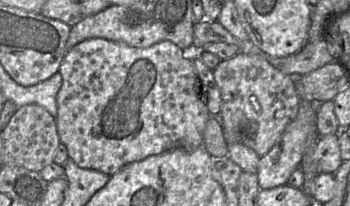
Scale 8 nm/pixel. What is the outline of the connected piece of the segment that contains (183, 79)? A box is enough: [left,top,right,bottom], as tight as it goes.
[56,38,212,176]

